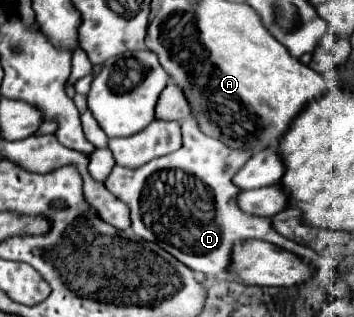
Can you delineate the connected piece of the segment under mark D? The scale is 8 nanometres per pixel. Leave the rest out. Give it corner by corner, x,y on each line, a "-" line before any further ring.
195,117
185,119
181,131
183,147
175,153
151,159
139,169
125,169
115,165
105,179
105,187
129,205
133,233
145,241
157,243
175,259
183,261
183,265
205,275
229,273
233,247
247,239
261,239
279,245
281,249
307,257
315,267
319,267
321,255
281,237
271,225
273,219
249,217
239,209
237,197
241,189
233,183
233,175
245,165
245,161
251,157
251,151
227,149
223,141
207,137
199,129

